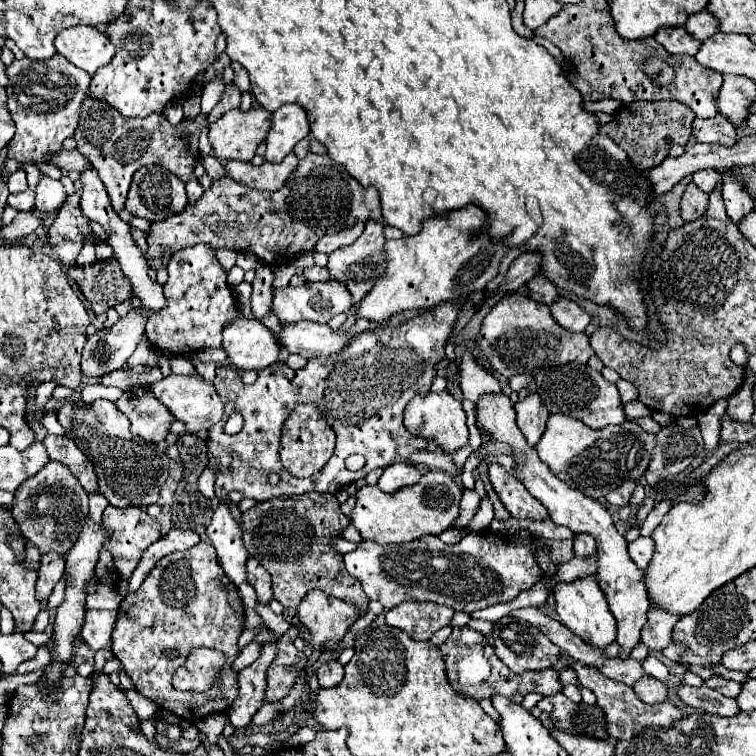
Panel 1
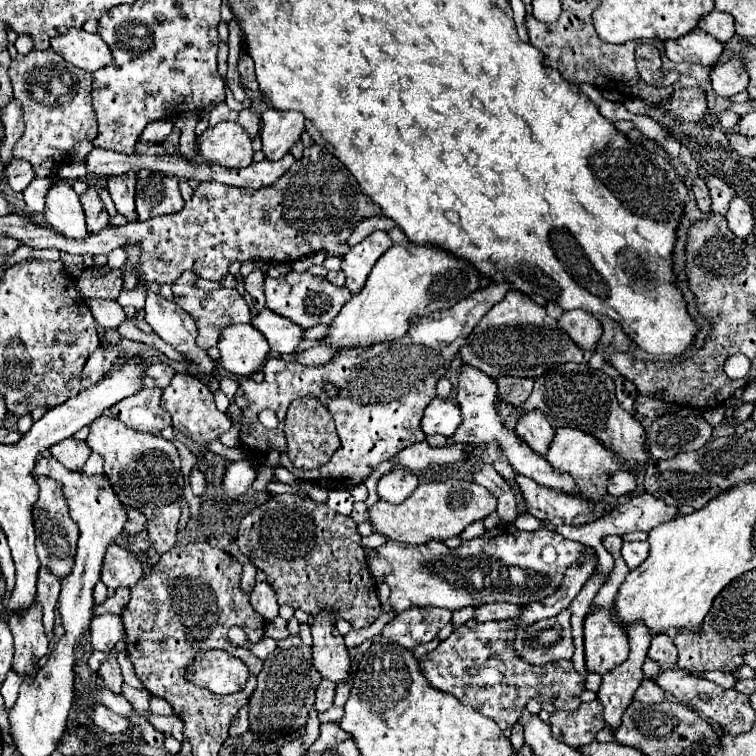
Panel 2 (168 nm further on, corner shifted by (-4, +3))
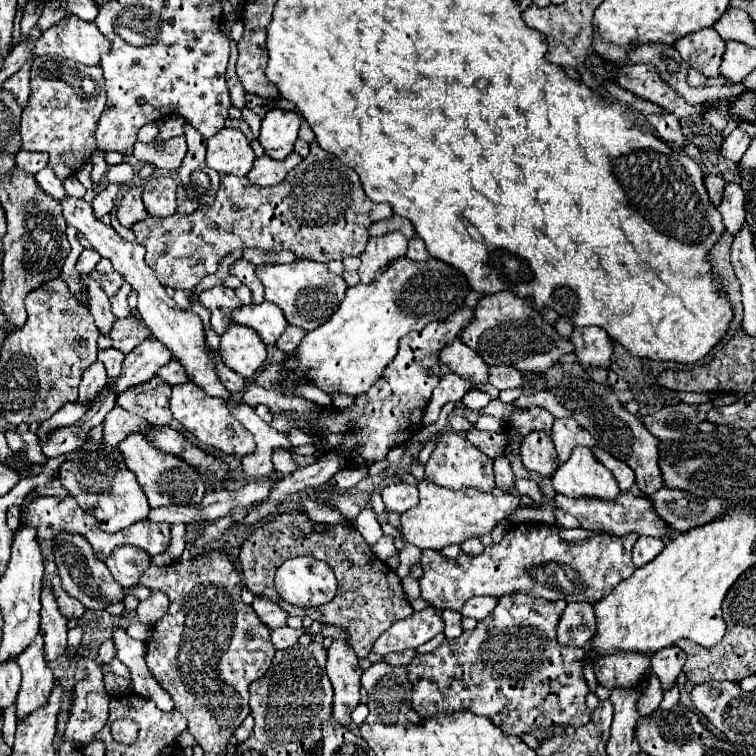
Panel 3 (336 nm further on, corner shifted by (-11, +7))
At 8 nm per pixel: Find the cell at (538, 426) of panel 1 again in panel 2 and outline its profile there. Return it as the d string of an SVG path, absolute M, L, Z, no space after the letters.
M540 410L526 412L518 420L514 430L534 452L538 452L540 456L546 456L548 446L550 446L552 436L554 436L554 428L548 424L548 420L544 420Z

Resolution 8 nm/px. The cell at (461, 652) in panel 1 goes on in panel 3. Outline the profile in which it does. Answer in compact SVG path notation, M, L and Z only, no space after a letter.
M511 594L511 596L501 596L497 600L497 608L493 608L491 616L487 616L487 620L479 620L477 626L473 630L463 630L463 634L455 640L443 640L439 644L437 650L423 654L423 656L415 656L411 660L411 664L407 666L407 674L409 680L413 684L413 696L411 696L411 708L421 714L423 718L435 718L441 712L455 712L455 710L467 710L467 708L481 708L481 716L487 716L497 728L501 728L503 734L509 736L521 736L521 734L529 734L531 728L553 728L553 726L573 726L579 728L583 724L587 724L587 720L591 718L589 708L585 706L585 696L587 696L587 684L583 678L583 670L581 670L581 660L585 656L583 648L567 648L563 644L557 642L555 638L555 624L559 622L561 614L553 614L553 606L547 606L547 600L543 600L541 606L533 606L533 598L531 596L523 596L523 594Z

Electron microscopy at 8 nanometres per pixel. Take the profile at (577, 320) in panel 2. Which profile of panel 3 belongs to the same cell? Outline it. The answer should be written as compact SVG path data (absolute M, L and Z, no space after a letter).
M595 326L587 328L575 328L571 342L575 346L573 354L577 356L577 362L583 368L609 368L611 366L611 352L613 342L609 340L607 332Z

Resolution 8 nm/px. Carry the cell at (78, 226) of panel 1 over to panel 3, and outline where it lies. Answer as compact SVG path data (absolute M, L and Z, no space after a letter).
M115 182L115 184L109 184L105 190L101 190L95 200L93 200L93 210L95 210L95 216L101 218L105 214L109 214L117 202L117 194L123 190L123 182Z

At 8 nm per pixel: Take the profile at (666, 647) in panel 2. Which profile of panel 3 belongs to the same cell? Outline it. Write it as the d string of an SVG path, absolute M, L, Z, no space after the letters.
M671 646L671 648L663 648L651 658L651 672L659 678L661 688L669 690L671 686L675 686L683 664L685 664L683 652L677 646Z

